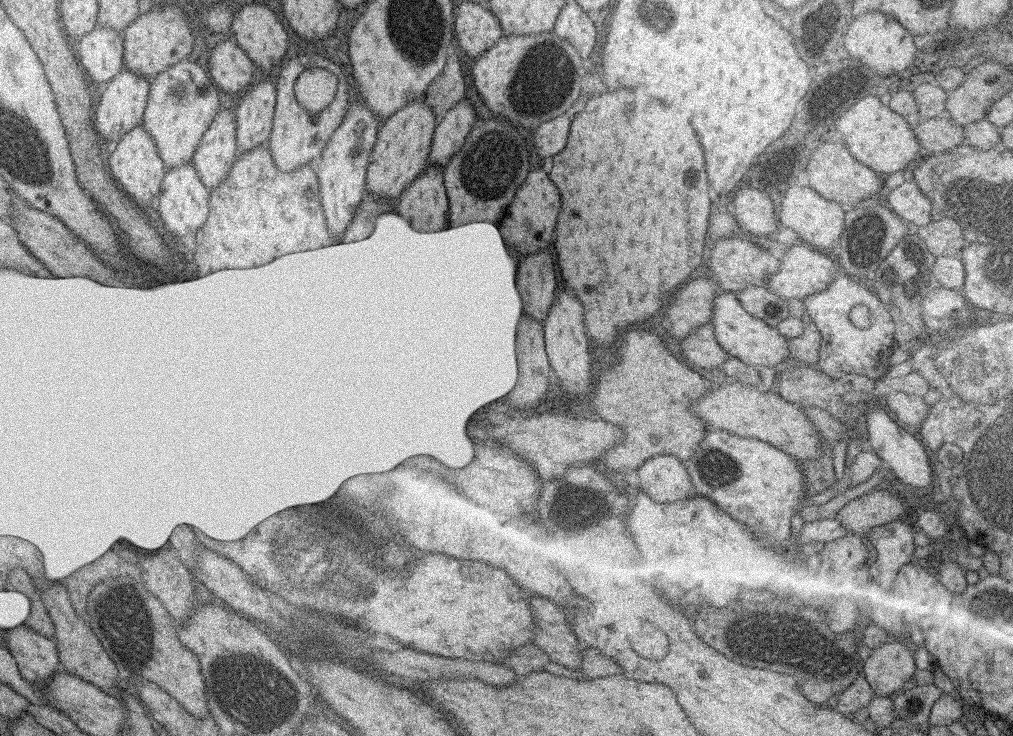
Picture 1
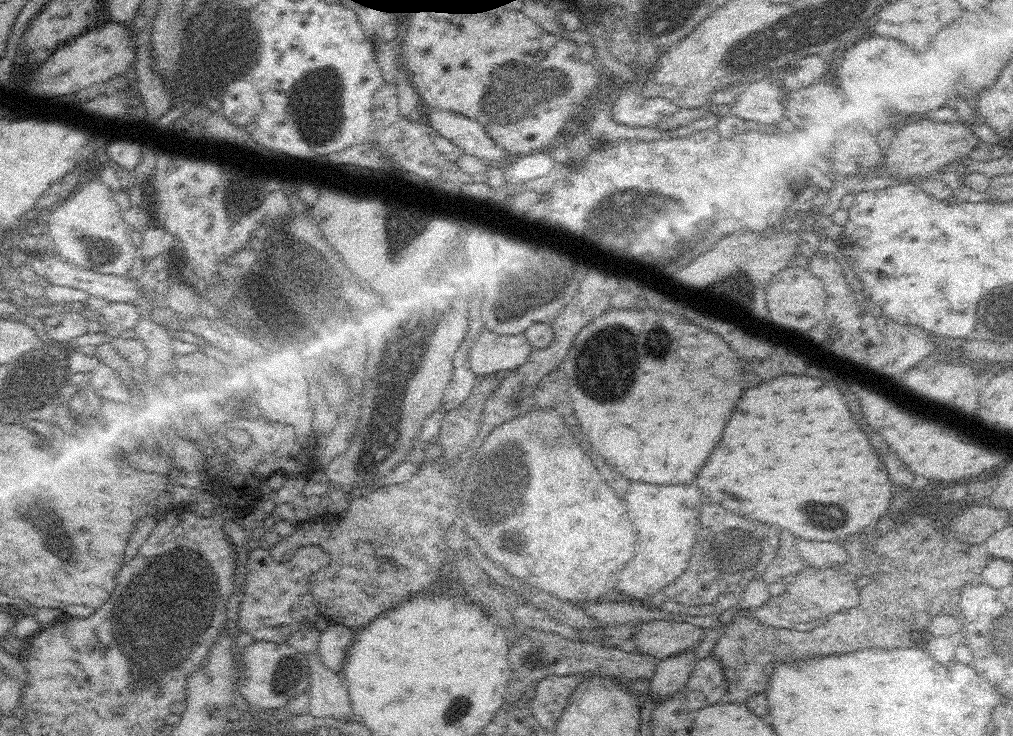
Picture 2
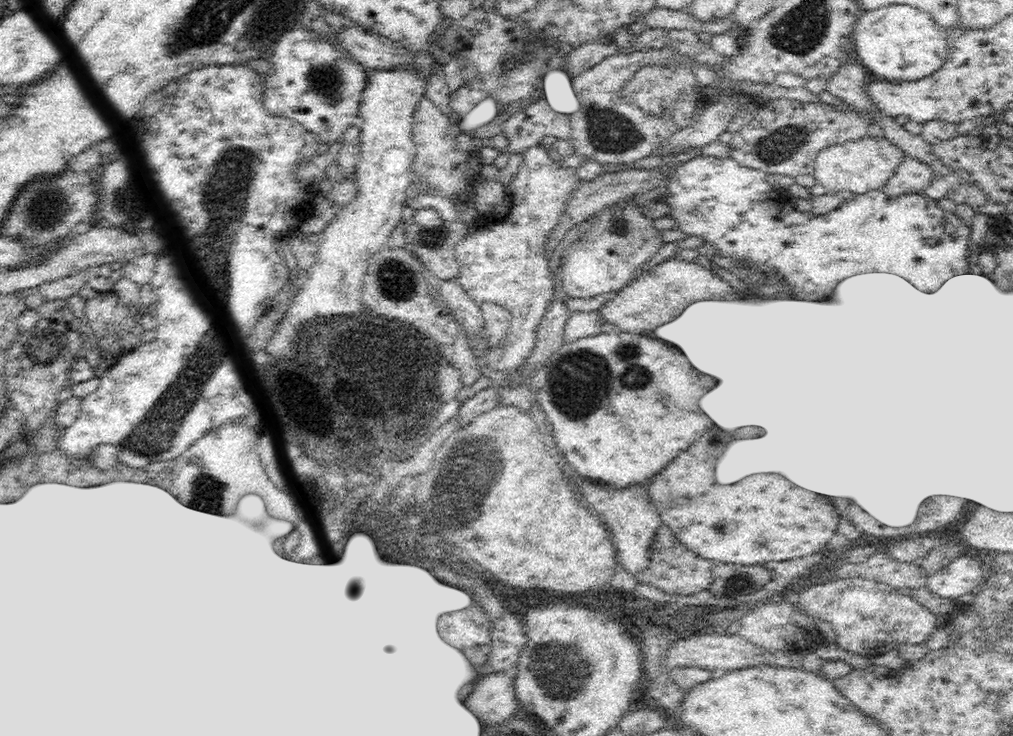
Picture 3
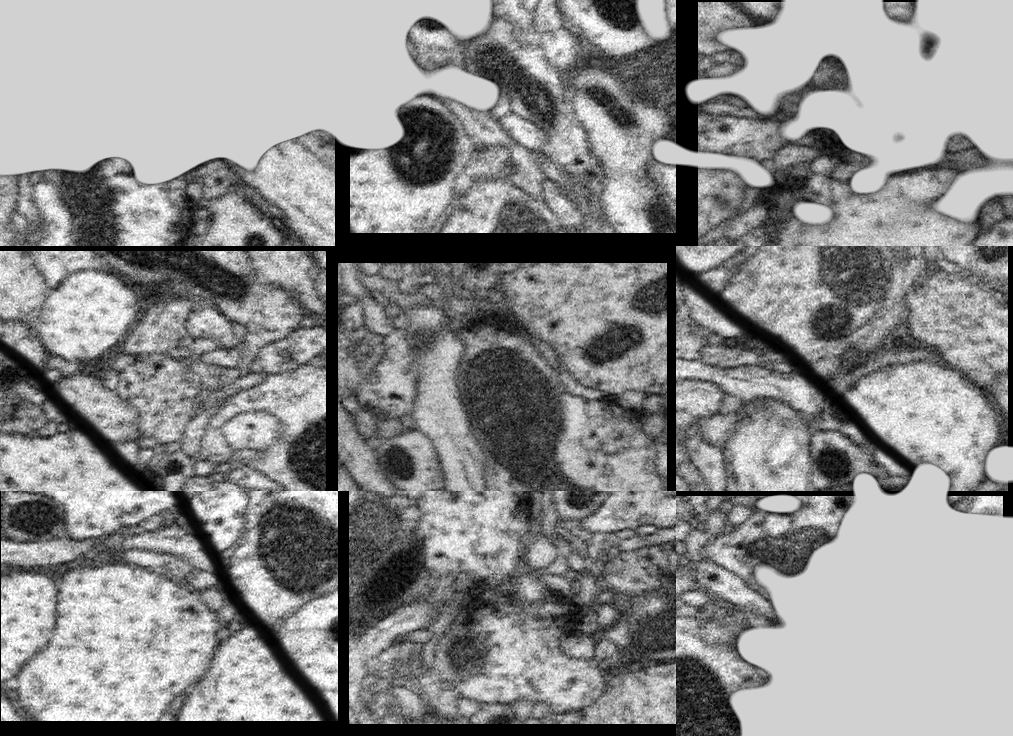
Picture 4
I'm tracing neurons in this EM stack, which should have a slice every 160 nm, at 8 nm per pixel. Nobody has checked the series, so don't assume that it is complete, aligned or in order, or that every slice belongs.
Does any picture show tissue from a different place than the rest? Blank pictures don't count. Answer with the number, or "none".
1

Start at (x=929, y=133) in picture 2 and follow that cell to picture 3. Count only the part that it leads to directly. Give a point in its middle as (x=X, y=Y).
(x=863, y=166)

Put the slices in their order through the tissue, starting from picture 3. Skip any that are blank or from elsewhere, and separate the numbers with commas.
3, 4, 2

